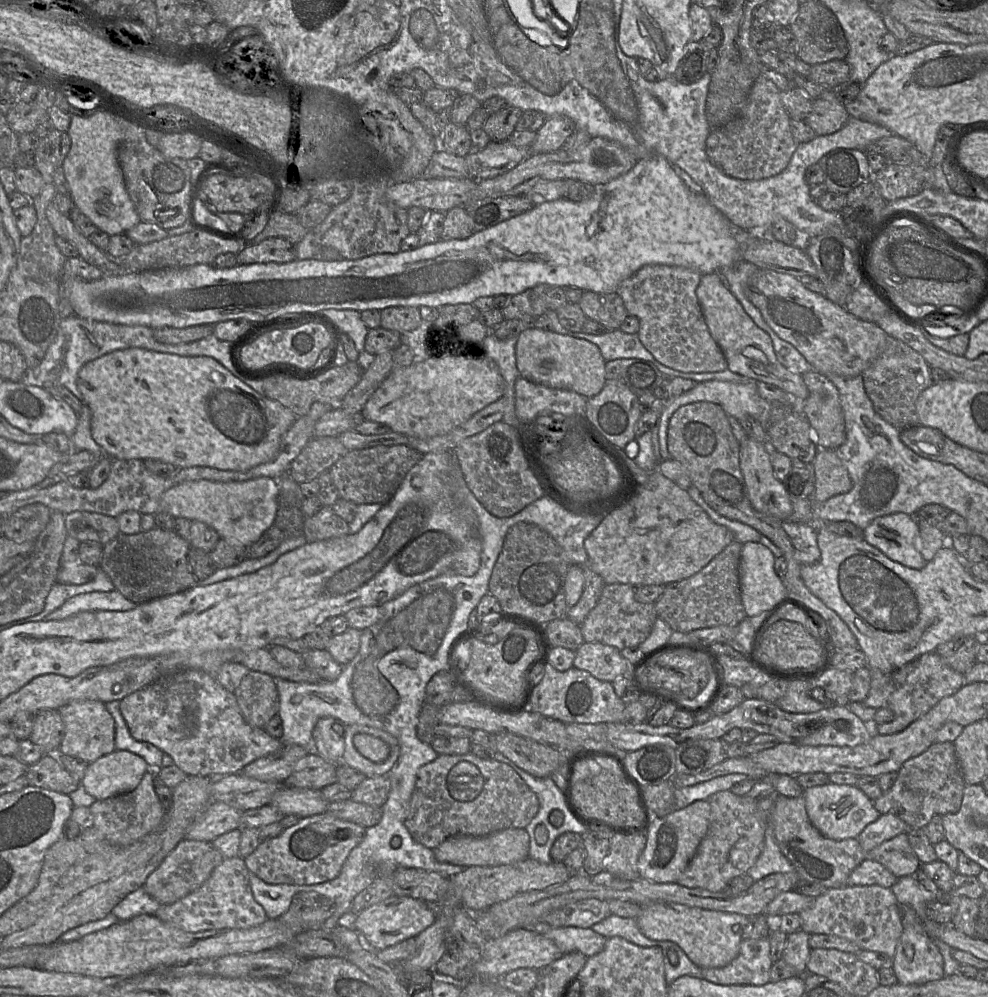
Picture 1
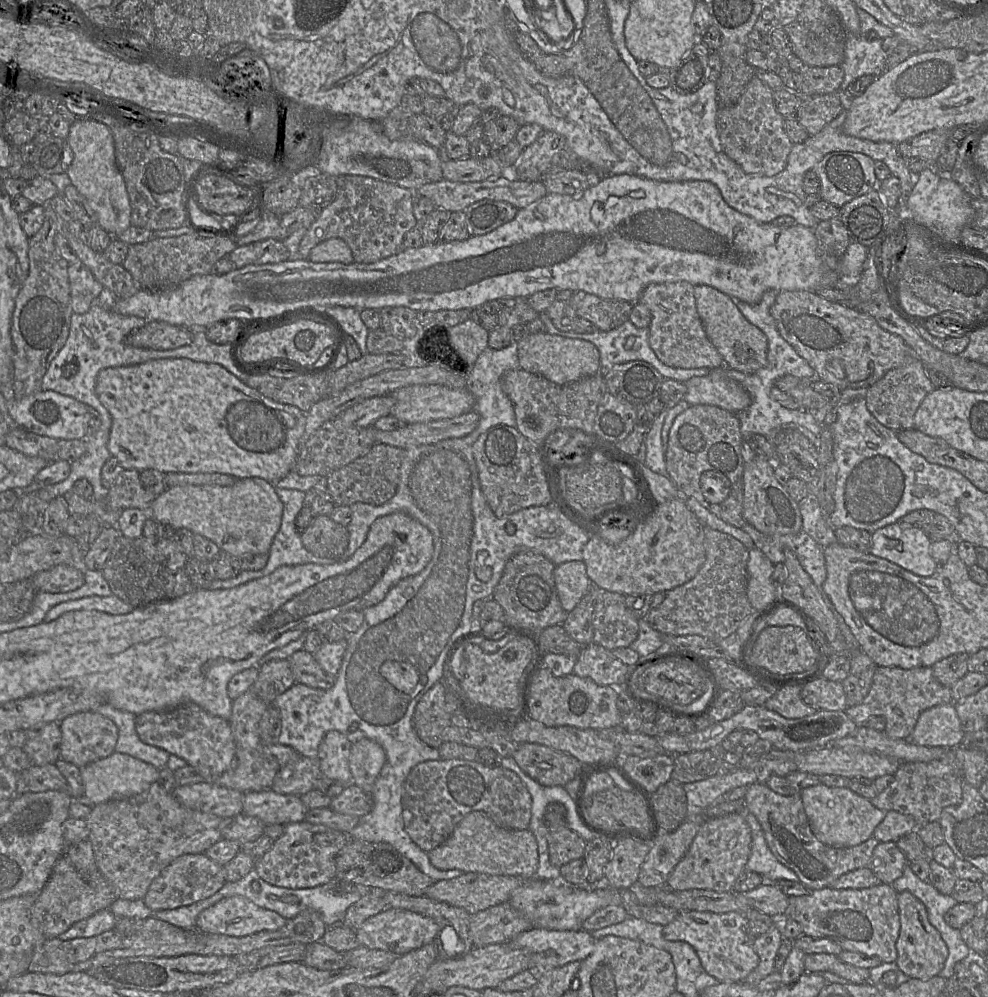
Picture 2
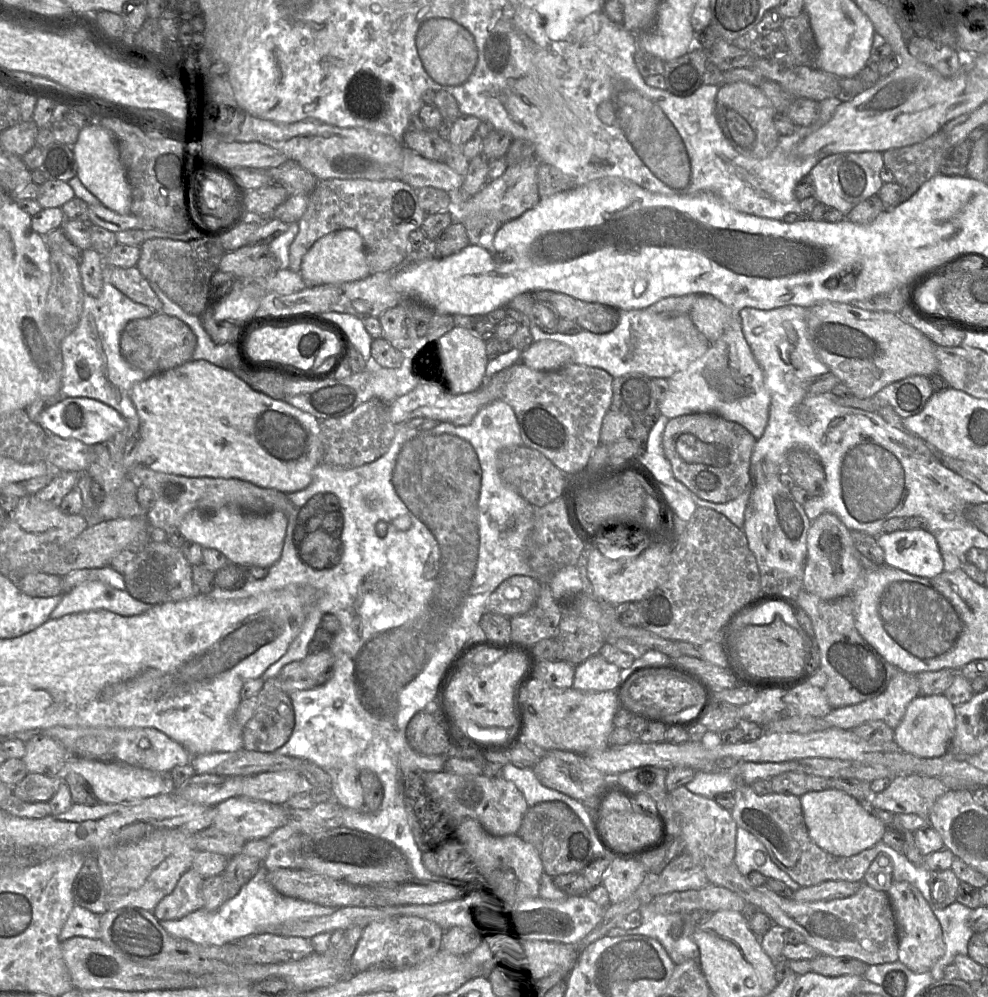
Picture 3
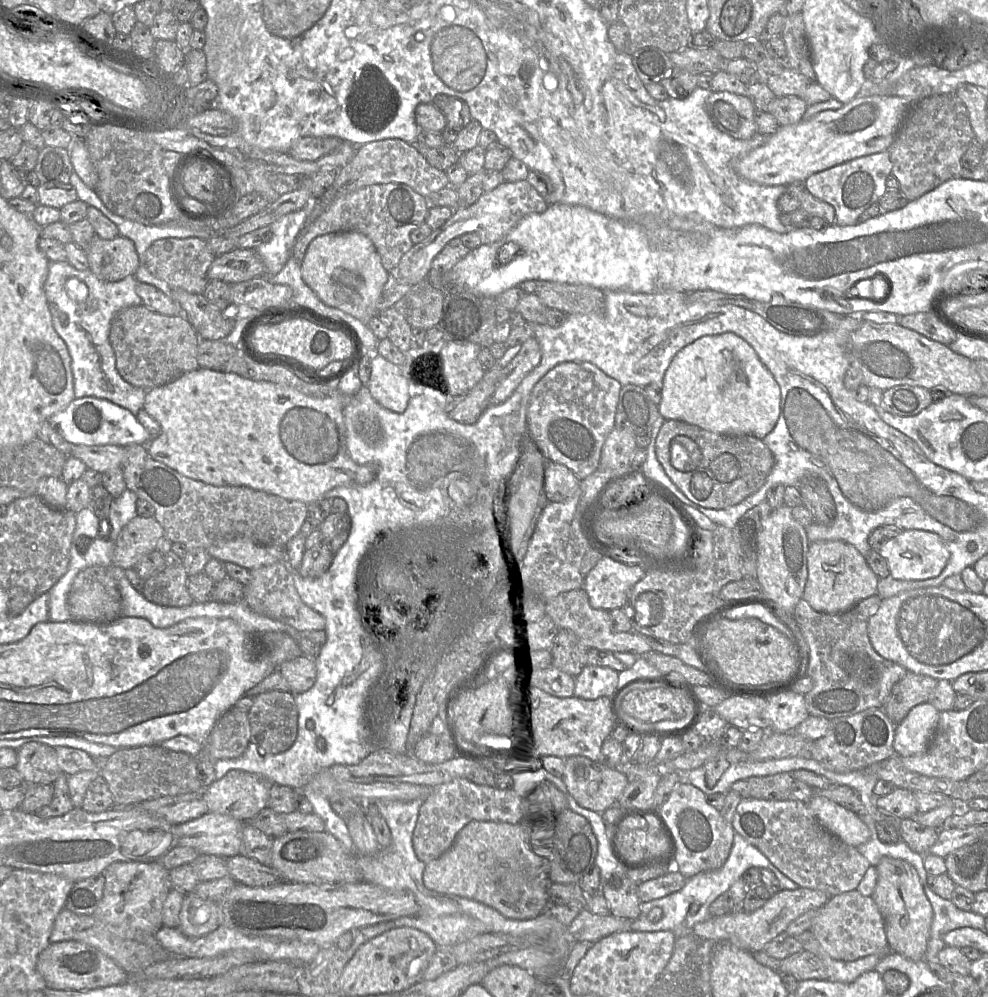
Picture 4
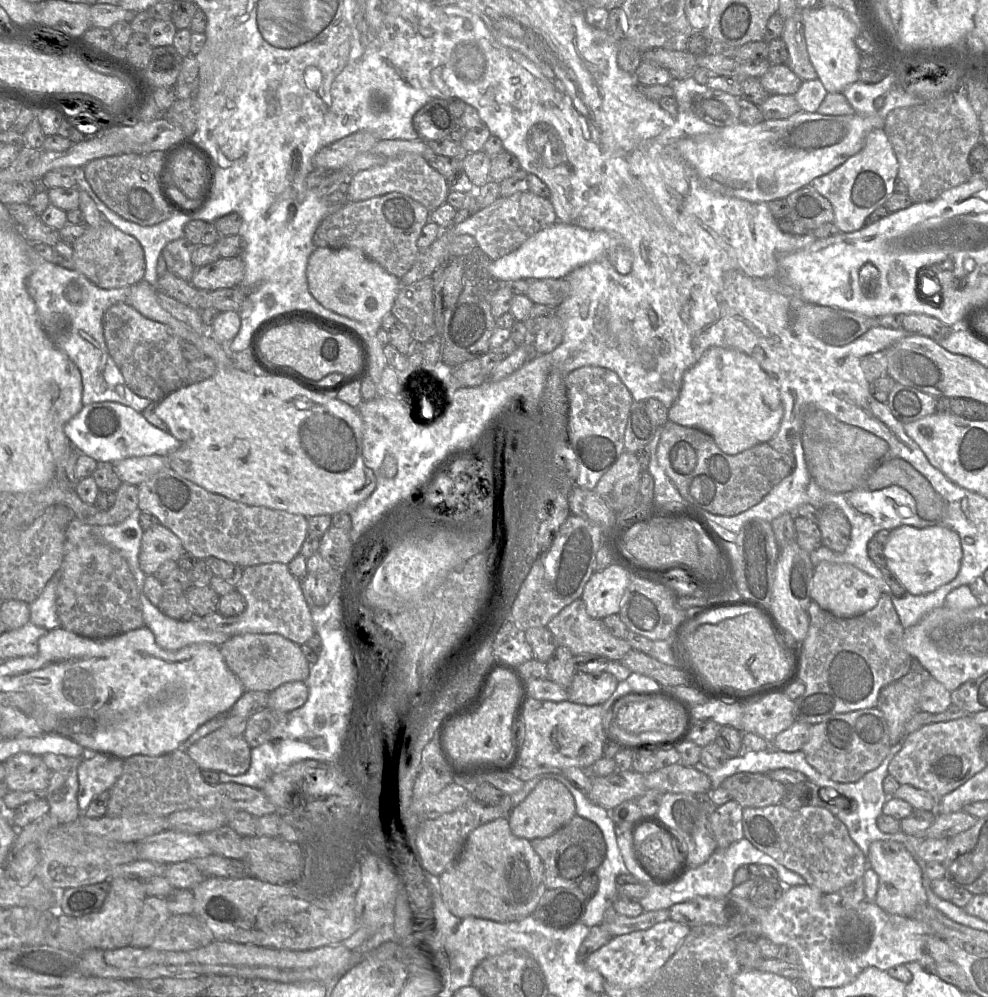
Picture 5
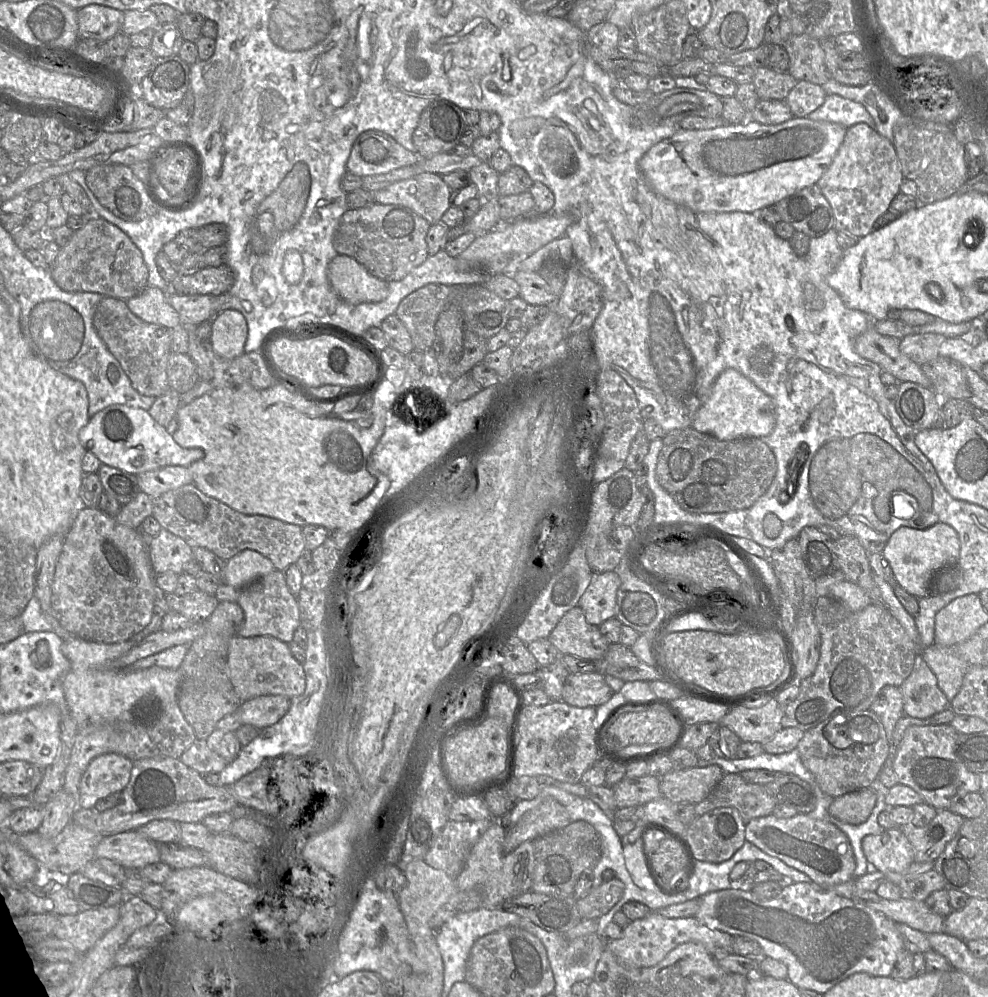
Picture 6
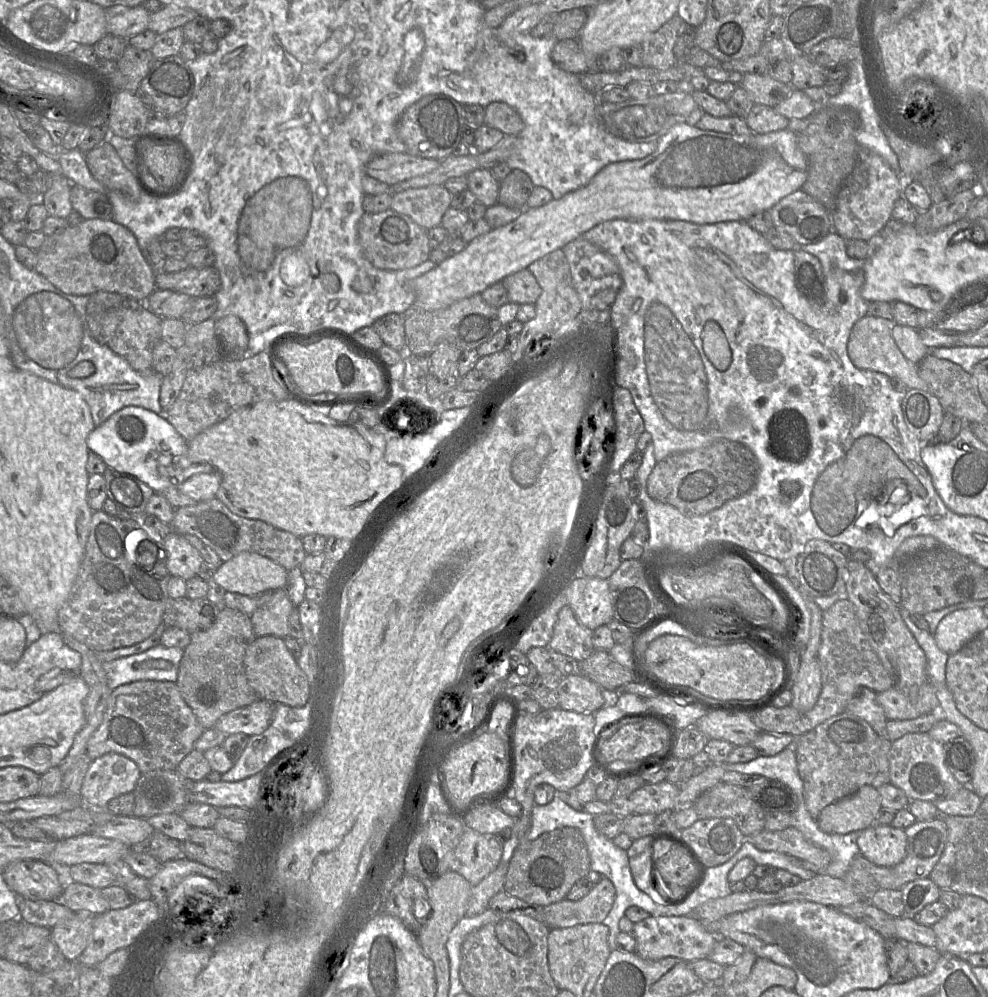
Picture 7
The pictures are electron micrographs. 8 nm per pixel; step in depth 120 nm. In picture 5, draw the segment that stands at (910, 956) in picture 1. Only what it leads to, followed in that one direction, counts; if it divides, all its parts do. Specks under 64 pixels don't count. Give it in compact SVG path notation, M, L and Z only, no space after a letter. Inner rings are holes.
M891 840L873 841L868 849L868 867L871 867L878 876L874 903L885 912L913 917L921 906L927 904L921 869L903 843Z

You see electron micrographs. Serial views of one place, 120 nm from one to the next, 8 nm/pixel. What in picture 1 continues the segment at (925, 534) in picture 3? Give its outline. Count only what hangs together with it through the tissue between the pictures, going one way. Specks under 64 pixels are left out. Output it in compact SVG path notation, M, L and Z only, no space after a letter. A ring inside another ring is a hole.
M898 512L877 517L863 530L863 538L891 560L909 568L922 569L927 563L919 551L919 524L911 515Z

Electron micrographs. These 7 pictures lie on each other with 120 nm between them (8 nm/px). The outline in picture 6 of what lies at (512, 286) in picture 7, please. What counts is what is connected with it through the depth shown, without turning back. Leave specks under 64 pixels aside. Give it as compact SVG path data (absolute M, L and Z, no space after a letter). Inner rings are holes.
M520 270L513 277L519 285L519 297L528 305L551 306L559 298L538 272Z

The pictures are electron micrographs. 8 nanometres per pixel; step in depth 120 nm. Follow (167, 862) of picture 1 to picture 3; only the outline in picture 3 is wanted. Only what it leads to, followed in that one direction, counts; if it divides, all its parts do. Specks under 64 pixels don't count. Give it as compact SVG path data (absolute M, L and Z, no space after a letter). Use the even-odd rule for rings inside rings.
M189 868L178 880L173 891L164 897L153 910L162 920L178 920L203 907L201 885L204 878Z

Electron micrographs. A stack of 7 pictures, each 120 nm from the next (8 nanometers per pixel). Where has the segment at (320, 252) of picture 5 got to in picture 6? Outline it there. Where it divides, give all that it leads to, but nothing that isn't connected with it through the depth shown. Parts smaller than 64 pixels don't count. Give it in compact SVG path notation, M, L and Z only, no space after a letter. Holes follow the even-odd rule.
M338 254L330 261L327 276L333 290L351 304L380 302L388 296L388 282L375 277L357 260L347 255Z

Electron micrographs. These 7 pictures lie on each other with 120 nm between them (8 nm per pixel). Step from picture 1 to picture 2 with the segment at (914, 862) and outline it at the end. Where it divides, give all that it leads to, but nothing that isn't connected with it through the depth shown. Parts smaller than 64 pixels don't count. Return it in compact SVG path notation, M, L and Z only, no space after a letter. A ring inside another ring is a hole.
M894 841L879 842L871 856L868 868L882 883L892 884L902 876L908 860Z

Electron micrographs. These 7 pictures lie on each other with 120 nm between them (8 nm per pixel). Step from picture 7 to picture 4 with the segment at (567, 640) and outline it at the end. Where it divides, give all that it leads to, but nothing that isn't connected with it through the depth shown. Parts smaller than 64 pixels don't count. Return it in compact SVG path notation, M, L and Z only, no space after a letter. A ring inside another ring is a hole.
M583 588L562 592L549 603L549 617L559 630L570 630L586 648L596 648L610 652L633 653L644 655L651 651L651 647L640 634L631 632L616 632L612 629L609 611L595 609L590 605L587 593Z

